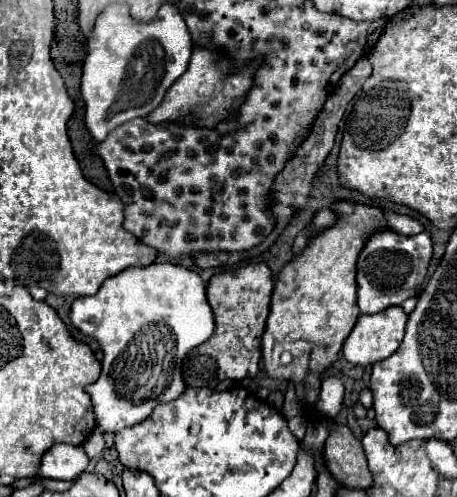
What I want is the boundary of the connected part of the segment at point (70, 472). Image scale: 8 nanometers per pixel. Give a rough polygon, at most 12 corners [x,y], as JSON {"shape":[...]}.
{"shape":[[55,444],[35,478],[75,480],[89,456],[83,446]]}

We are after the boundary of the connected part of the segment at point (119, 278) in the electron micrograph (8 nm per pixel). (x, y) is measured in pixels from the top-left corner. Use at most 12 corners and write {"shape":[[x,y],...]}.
{"shape":[[131,266],[69,318],[105,354],[103,432],[183,392],[215,330],[201,276]]}

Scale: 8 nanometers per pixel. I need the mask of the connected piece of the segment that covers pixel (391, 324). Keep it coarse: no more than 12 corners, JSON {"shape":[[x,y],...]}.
{"shape":[[361,314],[343,344],[355,366],[391,356],[407,314]]}

